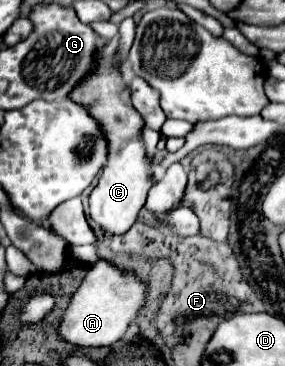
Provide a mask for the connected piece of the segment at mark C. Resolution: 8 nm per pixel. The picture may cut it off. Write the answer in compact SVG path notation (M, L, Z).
M102 54L98 60L98 68L88 78L84 78L84 82L80 82L80 86L76 86L70 94L74 102L90 106L92 116L100 120L104 134L108 138L108 150L110 150L108 162L102 170L96 188L90 194L90 218L104 230L108 238L122 236L132 228L138 212L146 202L146 194L152 186L150 158L146 158L140 138L140 130L144 122L132 106L122 102L124 90L126 90L126 82L122 80L120 70L112 66L112 56Z

